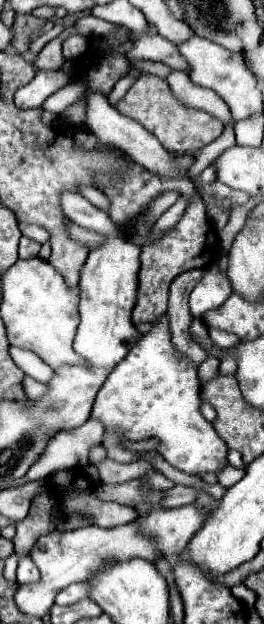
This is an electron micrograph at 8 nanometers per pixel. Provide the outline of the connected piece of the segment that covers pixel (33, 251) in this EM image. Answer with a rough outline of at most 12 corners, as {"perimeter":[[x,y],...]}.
{"perimeter":[[29,238],[19,242],[19,258],[35,258],[41,248]]}

